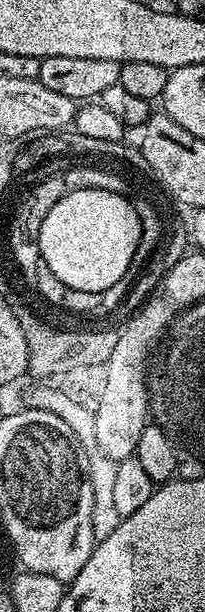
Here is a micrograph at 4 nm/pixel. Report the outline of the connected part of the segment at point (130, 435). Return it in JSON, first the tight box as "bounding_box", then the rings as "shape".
{"bounding_box":[94,299,174,461],"shape":[[[148,299],[125,321],[124,328],[115,336],[117,345],[107,361],[110,367],[107,391],[104,392],[103,406],[99,406],[98,416],[94,416],[94,433],[98,436],[98,449],[102,449],[106,457],[119,461],[133,458],[136,454],[138,437],[142,437],[141,424],[144,423],[146,414],[146,399],[141,386],[144,362],[153,358],[173,320],[174,308],[169,299]]]}

